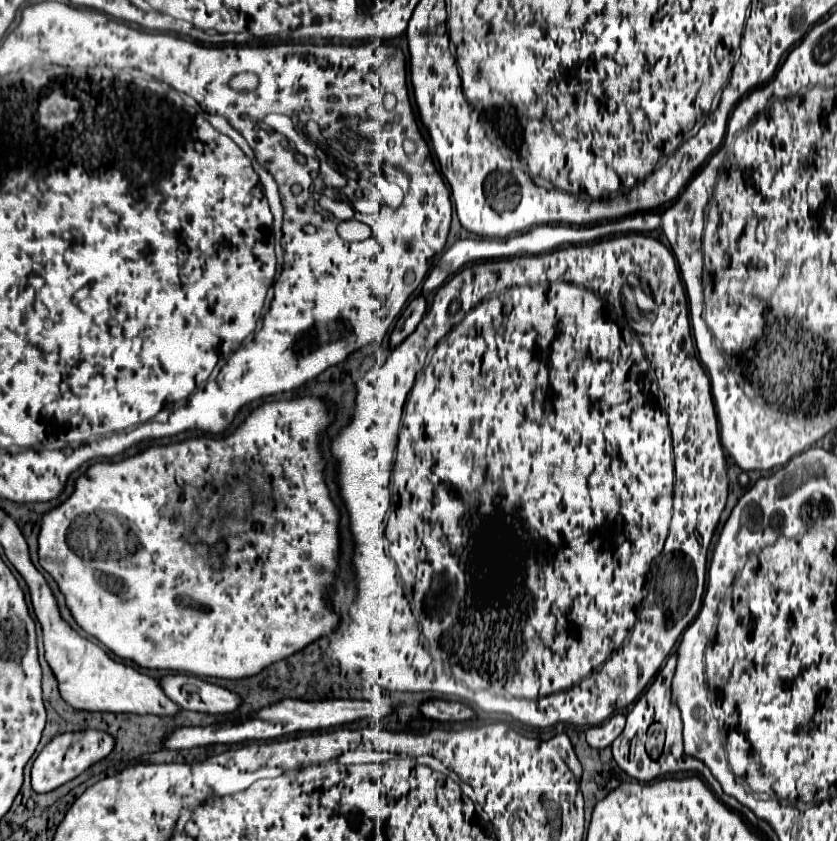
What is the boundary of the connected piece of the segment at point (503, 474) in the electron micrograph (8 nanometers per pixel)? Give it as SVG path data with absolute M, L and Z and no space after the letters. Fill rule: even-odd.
M628 233L594 243L567 245L554 253L538 257L512 257L506 261L476 263L462 269L446 285L442 285L434 293L430 307L432 309L428 309L418 329L390 353L386 363L373 366L356 383L354 417L346 427L338 431L338 435L330 443L332 457L336 459L338 493L345 502L350 516L350 531L354 539L352 571L356 575L358 585L356 595L352 599L350 617L341 617L341 613L338 613L340 631L336 631L336 635L330 637L326 653L334 661L338 661L342 669L356 669L364 679L378 683L386 691L434 691L444 695L466 697L470 695L470 691L482 689L492 695L510 699L506 701L506 713L510 713L516 721L524 725L532 727L550 727L556 723L570 723L576 727L600 725L616 709L626 709L630 703L634 703L634 699L648 687L648 683L660 671L666 657L672 653L672 647L676 645L680 633L698 615L704 591L706 553L712 533L718 525L720 513L726 505L729 491L727 462L718 435L718 421L710 395L710 379L702 369L700 361L694 357L696 349L693 336L690 335L686 293L680 281L674 254L657 238L644 233ZM630 273L644 275L646 283L650 285L652 297L658 303L658 315L654 327L650 329L650 333L640 335L640 341L634 337L630 327L620 327L616 323L616 314L618 316L624 314L619 295ZM432 347L436 347L436 351L426 369L422 369L426 353ZM658 385L666 395L666 409ZM386 553L390 553L390 557L394 559L398 567L396 571L392 571L394 569L392 561L390 565L386 565ZM658 555L660 555L658 585L650 593L652 601L646 601L644 579L646 573L650 571L652 561ZM628 633L630 639L626 645L622 645Z

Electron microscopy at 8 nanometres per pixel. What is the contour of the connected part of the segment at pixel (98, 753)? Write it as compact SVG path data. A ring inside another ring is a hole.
M86 729L86 731L76 731L76 733L62 733L56 735L34 759L32 763L32 789L36 793L48 793L64 783L68 783L70 779L78 777L80 773L84 773L90 765L94 765L96 761L104 759L114 747L114 739L104 733L104 731L94 731L94 729Z

